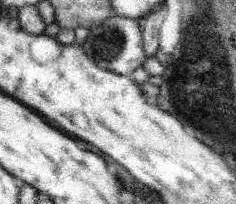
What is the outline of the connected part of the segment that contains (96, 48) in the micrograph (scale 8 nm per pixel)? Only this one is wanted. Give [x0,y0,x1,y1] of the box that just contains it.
[78,16,146,76]

